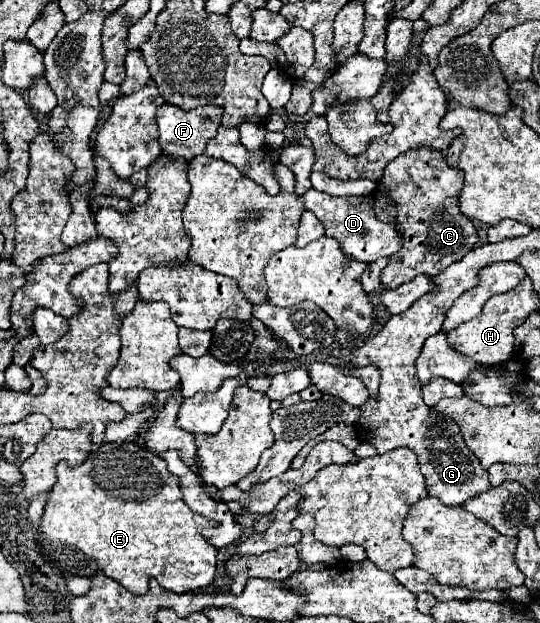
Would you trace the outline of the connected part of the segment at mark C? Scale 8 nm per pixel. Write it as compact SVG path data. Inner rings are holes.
M420 146L400 154L386 166L378 188L380 186L398 206L396 218L406 240L404 246L390 256L388 266L382 270L382 284L386 288L406 284L418 274L436 276L476 246L476 228L472 220L460 212L458 204L458 196L464 186L464 172L450 168L444 152Z

